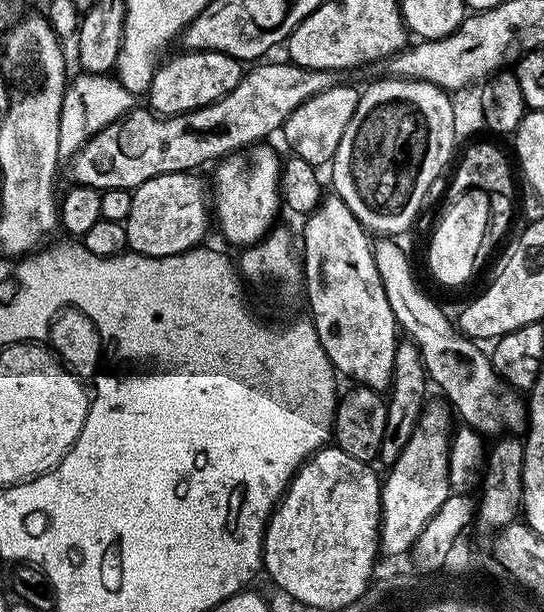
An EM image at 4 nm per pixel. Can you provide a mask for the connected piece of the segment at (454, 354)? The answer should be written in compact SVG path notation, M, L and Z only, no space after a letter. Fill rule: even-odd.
M378 238L373 241L376 269L379 270L380 281L383 283L388 303L392 306L392 313L394 313L397 320L397 327L418 346L418 353L422 356L429 383L433 387L435 384L446 395L444 397L445 403L453 409L457 419L459 416L462 419L461 423L465 427L474 429L475 432L483 437L498 438L503 434L518 434L518 431L521 433L528 424L528 408L523 397L521 400L518 397L521 395L511 388L507 380L502 379L501 374L494 368L493 359L487 353L485 356L478 349L481 347L475 341L463 336L458 331L455 321L451 317L449 320L446 317L445 310L438 308L437 302L418 285L418 280L414 277L413 270L410 269L410 260L406 257L405 250L397 244L398 242L394 238Z

